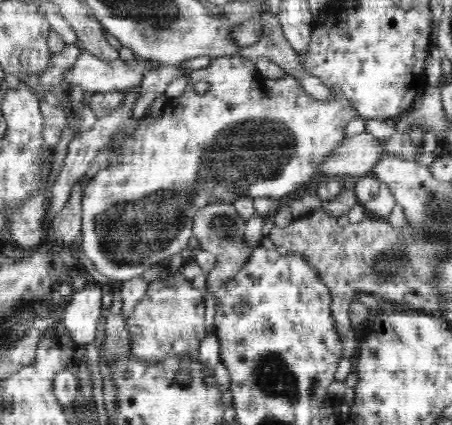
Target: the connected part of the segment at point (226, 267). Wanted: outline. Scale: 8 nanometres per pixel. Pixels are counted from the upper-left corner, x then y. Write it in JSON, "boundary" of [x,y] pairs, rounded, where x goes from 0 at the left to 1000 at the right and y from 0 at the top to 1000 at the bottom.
{"boundary":[[[469,478],[465,487],[438,492],[431,501],[425,527],[427,555],[438,562],[445,586],[478,602],[478,624],[458,647],[458,685],[476,692],[555,607],[555,595],[566,581],[551,581],[542,569],[542,539],[544,518],[535,515],[509,480]]]}

